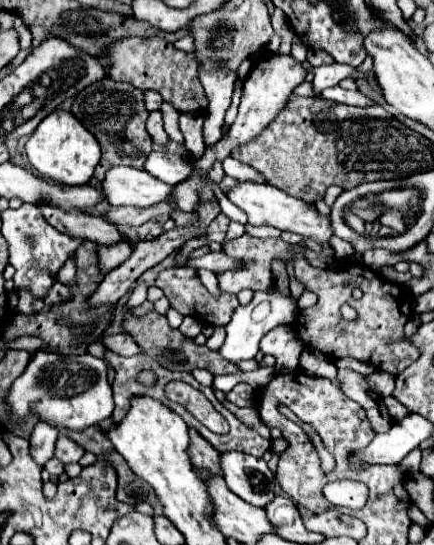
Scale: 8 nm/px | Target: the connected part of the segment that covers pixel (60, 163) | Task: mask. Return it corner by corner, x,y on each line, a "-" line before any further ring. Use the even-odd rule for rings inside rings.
54,111
52,115
48,115
30,135
26,143
26,153
30,165
38,173
44,171
46,177
66,185
86,185
92,179
94,169
102,157
96,137
90,131
86,131
82,123
74,119
68,111

